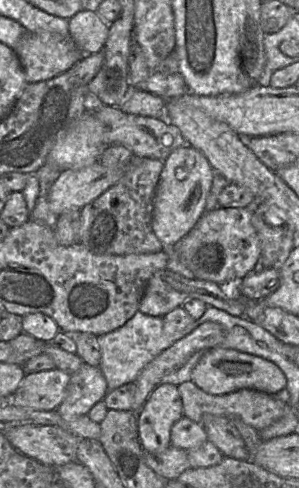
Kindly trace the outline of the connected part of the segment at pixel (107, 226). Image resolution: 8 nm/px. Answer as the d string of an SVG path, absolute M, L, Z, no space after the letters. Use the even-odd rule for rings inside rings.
M133 158L121 180L81 209L80 242L99 255L156 253L164 250L152 227L153 199L163 161Z

